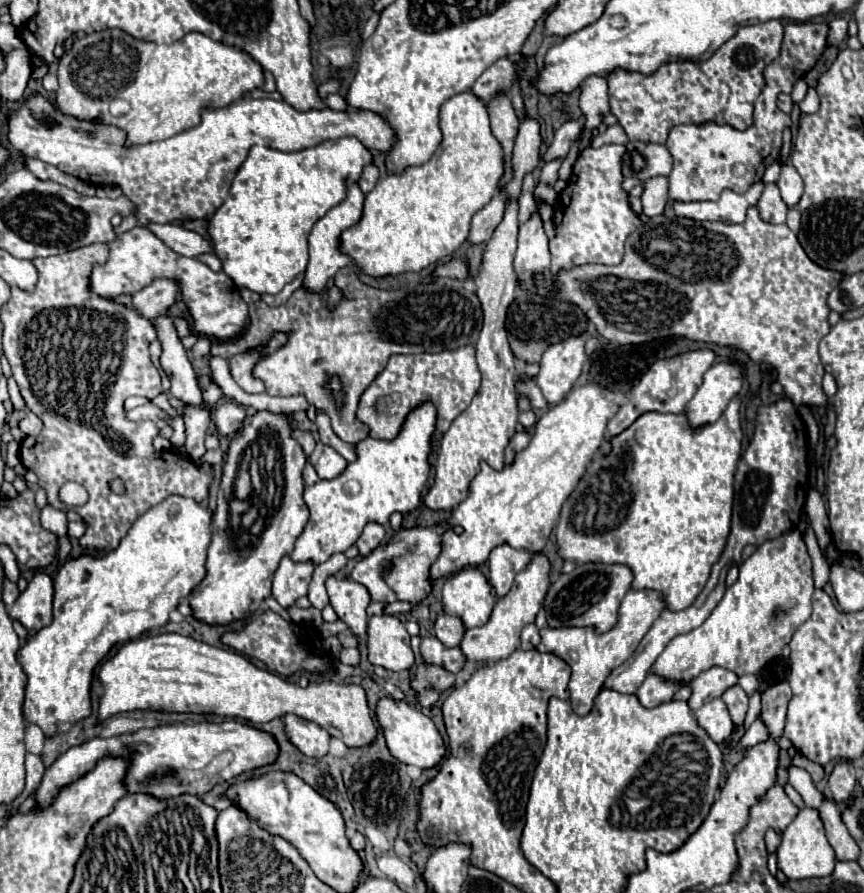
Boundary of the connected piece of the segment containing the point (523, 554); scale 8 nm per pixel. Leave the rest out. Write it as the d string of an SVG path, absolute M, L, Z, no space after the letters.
M498 546L490 554L490 584L496 592L496 598L504 598L510 592L514 576L526 568L532 554L530 550L514 550L510 546Z

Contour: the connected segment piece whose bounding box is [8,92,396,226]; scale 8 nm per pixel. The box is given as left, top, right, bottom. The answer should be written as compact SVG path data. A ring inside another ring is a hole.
M32 92L16 112L8 116L8 140L10 144L24 156L38 158L46 164L56 166L58 170L72 174L80 180L86 180L94 186L118 186L124 196L128 196L136 208L138 208L138 222L144 226L146 222L156 222L156 224L168 224L174 220L206 220L210 218L218 206L222 204L224 196L230 190L230 182L234 180L240 164L246 160L246 154L252 144L266 144L274 150L282 152L298 152L310 146L318 146L320 142L326 140L336 140L344 136L354 136L358 138L368 150L380 150L388 152L390 146L394 144L394 132L390 126L386 126L384 118L380 114L368 112L368 110L354 110L354 112L336 112L332 108L324 110L308 110L300 112L294 110L288 102L284 100L274 100L274 98L242 98L234 104L228 104L224 108L204 108L202 110L202 120L198 126L184 130L168 140L162 142L152 142L146 146L126 146L126 132L108 126L104 122L94 122L94 120L80 120L68 114L62 114L52 102L48 102L42 94Z

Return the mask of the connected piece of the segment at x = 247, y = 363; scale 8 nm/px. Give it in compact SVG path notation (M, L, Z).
M246 352L246 354L238 354L238 356L232 356L228 360L230 364L230 370L232 370L232 378L236 380L236 384L248 392L248 394L260 394L264 392L264 386L262 382L258 382L250 370L254 368L254 362L258 362L260 354L258 352Z

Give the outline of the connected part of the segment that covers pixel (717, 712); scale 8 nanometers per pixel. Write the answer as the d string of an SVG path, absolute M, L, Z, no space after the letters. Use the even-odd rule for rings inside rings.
M716 698L716 700L708 702L706 706L698 708L694 714L696 714L698 726L704 728L706 734L708 734L716 744L724 742L724 740L730 736L730 732L734 730L734 724L732 724L732 720L730 720L730 714L728 714L728 710L726 710L726 704L724 704L720 698Z

